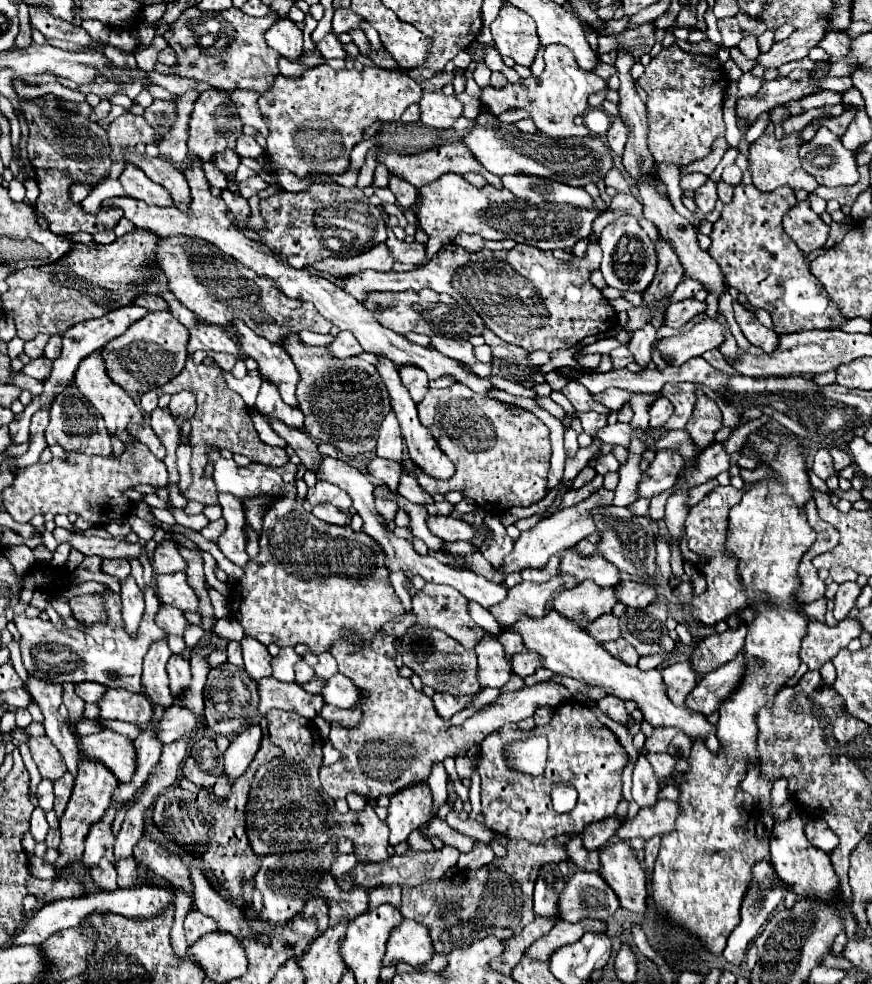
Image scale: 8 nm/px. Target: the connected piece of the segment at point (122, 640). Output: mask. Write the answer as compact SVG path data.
M149 566L144 568L143 579L146 584L144 593L145 611L142 624L138 628L136 640L130 638L124 630L122 616L120 616L120 596L114 592L106 592L106 612L108 612L108 624L94 624L86 626L84 630L58 630L50 622L40 618L26 618L26 614L20 614L14 618L16 628L20 632L20 652L24 668L30 676L38 676L40 680L54 680L54 682L98 682L106 688L124 688L130 692L142 692L140 676L142 676L142 658L148 652L148 646L154 640L160 640L166 636L162 628L154 622L154 612L158 612L158 599L152 590L153 571Z

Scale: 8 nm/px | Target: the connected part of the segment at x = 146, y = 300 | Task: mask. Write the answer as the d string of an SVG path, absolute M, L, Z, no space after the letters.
M140 296L138 300L134 300L134 304L138 306L146 306L148 312L162 312L162 310L168 310L168 304L162 300L162 298L156 298L156 296Z

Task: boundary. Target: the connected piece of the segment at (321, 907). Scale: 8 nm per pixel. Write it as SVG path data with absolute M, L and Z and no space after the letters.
M324 898L308 900L304 910L300 912L300 916L308 916L308 918L318 920L318 934L322 934L328 928L328 910L326 910L326 904L324 904Z

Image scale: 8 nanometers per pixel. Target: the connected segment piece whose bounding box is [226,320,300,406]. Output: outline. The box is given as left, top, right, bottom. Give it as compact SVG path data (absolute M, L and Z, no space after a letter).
M234 320L234 328L226 328L226 332L230 338L236 338L242 354L258 362L260 374L278 386L282 400L288 406L298 406L296 386L300 380L300 374L292 368L294 362L290 360L286 350L254 334L242 320Z

